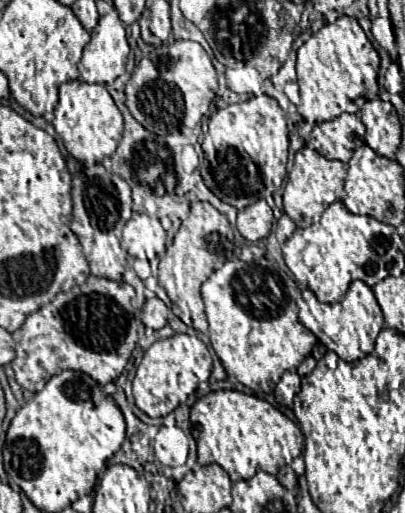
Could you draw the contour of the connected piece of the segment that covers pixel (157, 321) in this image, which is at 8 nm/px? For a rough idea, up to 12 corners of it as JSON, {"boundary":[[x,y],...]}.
{"boundary":[[161,299],[145,301],[141,321],[157,331],[167,325],[169,309]]}

